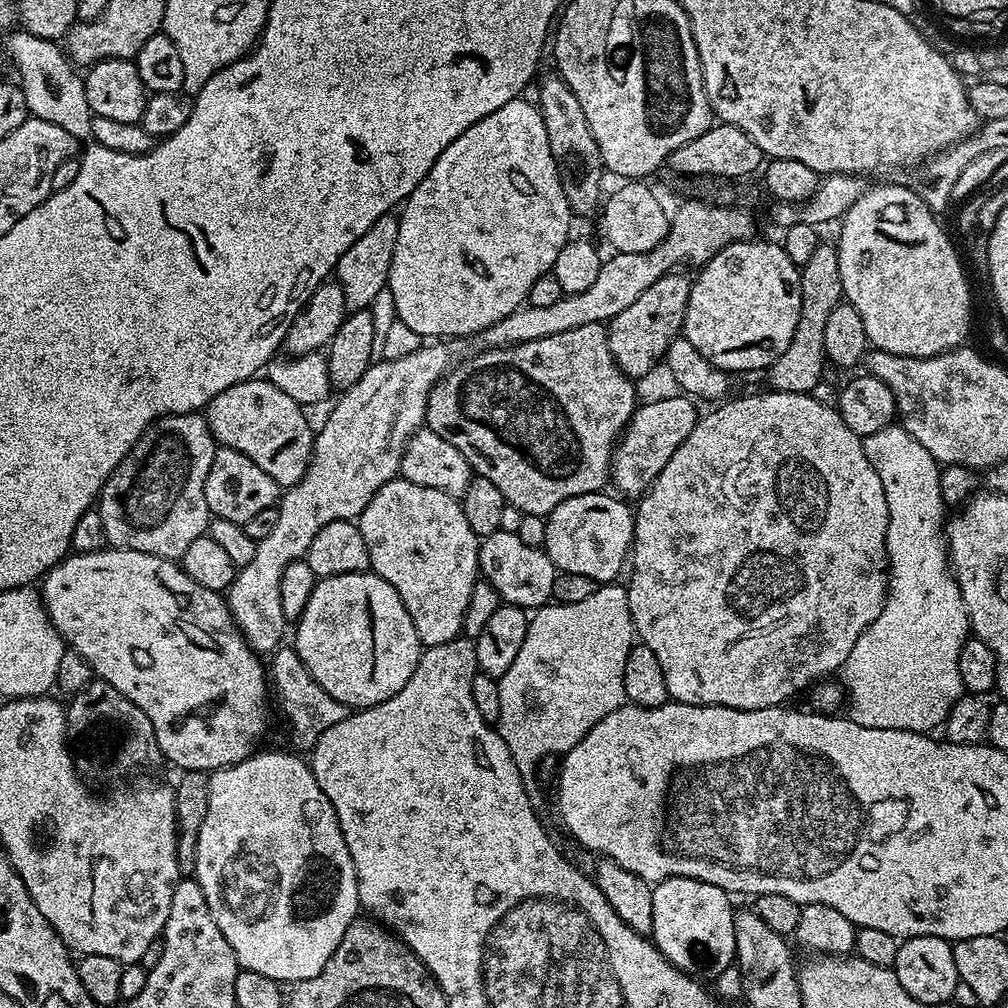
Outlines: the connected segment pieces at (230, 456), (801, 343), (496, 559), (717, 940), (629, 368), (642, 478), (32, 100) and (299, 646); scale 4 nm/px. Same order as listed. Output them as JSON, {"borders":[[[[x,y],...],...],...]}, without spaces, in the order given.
{"borders":[[[[217,447],[214,462],[210,466],[210,474],[206,474],[206,506],[215,519],[244,525],[261,510],[277,507],[281,495],[280,485],[274,482],[274,478],[270,478],[270,474],[266,474],[266,470],[254,466],[254,462],[246,458],[246,454],[238,454],[238,450],[233,448]]],[[[822,242],[818,246],[818,250],[814,250],[814,255],[810,257],[810,262],[806,262],[800,268],[800,289],[802,290],[802,302],[804,303],[800,308],[800,321],[798,326],[794,330],[794,338],[790,338],[790,346],[786,346],[786,350],[782,350],[782,354],[777,358],[777,360],[772,364],[771,368],[767,369],[766,376],[773,389],[778,392],[806,392],[809,394],[815,393],[817,390],[816,387],[820,384],[820,379],[824,376],[824,366],[826,367],[826,357],[824,355],[825,347],[825,325],[829,319],[829,315],[833,313],[834,308],[839,306],[842,303],[842,297],[844,291],[842,290],[842,274],[838,274],[838,254],[836,253],[837,245],[835,243],[828,244],[828,242]]],[[[501,530],[483,537],[480,541],[480,576],[488,581],[494,590],[498,590],[501,601],[513,604],[525,610],[535,610],[544,607],[552,600],[554,578],[558,574],[554,562],[544,552],[543,548],[526,546],[515,531]]],[[[666,878],[652,889],[654,914],[650,939],[660,953],[679,972],[695,976],[701,982],[709,982],[720,976],[736,959],[734,946],[733,897],[710,882],[698,882],[698,878]]],[[[683,271],[667,272],[650,290],[646,290],[631,306],[626,306],[622,314],[607,321],[608,345],[610,354],[617,366],[627,376],[639,378],[651,370],[655,364],[659,365],[668,353],[672,340],[681,335],[686,314],[686,302],[690,298],[692,280],[684,277]]],[[[683,394],[664,396],[661,400],[652,400],[649,404],[641,403],[613,451],[610,469],[610,484],[621,497],[639,498],[648,491],[658,474],[662,474],[662,466],[674,458],[674,450],[686,442],[686,434],[694,430],[698,419],[697,405]]],[[[23,30],[9,31],[3,40],[9,58],[16,60],[16,72],[20,75],[18,83],[26,94],[26,106],[29,113],[37,120],[64,124],[66,120],[64,118],[64,88],[79,89],[82,84],[81,73],[68,59],[65,49],[55,40],[47,40]]],[[[371,570],[319,577],[310,594],[310,602],[306,602],[306,610],[302,610],[294,628],[296,653],[306,670],[310,670],[314,682],[318,682],[330,698],[338,698],[338,702],[347,704],[352,710],[369,708],[394,698],[394,694],[410,682],[410,674],[414,674],[420,661],[422,645],[418,630],[414,630],[414,622],[402,598],[398,598],[398,590]]]]}

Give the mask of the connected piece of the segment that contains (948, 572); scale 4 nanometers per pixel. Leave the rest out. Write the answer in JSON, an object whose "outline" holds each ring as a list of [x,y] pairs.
{"outline":[[[896,422],[863,437],[863,442],[866,458],[870,458],[878,478],[882,478],[882,490],[886,494],[888,597],[882,606],[882,614],[878,614],[862,638],[854,642],[854,650],[850,650],[850,658],[844,663],[842,687],[846,693],[846,708],[848,704],[846,716],[858,722],[858,726],[928,734],[943,725],[954,702],[965,695],[962,674],[958,674],[958,654],[970,636],[968,611],[948,559],[946,505],[940,489],[942,468],[930,450]]]}

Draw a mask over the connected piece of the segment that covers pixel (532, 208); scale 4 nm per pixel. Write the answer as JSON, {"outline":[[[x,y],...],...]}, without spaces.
{"outline":[[[522,99],[506,102],[506,106],[494,110],[494,114],[486,114],[470,130],[466,130],[430,166],[426,178],[414,186],[414,190],[408,195],[398,212],[400,229],[398,230],[398,242],[394,242],[394,258],[390,262],[390,274],[388,275],[388,290],[394,296],[396,307],[396,319],[414,330],[421,338],[451,338],[453,336],[472,336],[475,332],[486,330],[494,326],[506,314],[510,314],[515,308],[521,307],[527,301],[530,294],[530,286],[538,282],[538,278],[551,273],[554,262],[558,258],[558,250],[566,246],[570,239],[568,231],[572,228],[574,217],[570,206],[566,202],[566,194],[562,194],[562,182],[558,182],[558,166],[550,154],[550,138],[546,138],[546,122],[542,122],[542,114],[536,104],[531,104]]]}

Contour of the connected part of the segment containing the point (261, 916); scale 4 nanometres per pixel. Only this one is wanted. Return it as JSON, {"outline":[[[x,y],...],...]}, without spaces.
{"outline":[[[291,751],[260,752],[246,757],[242,762],[232,764],[228,768],[220,768],[208,777],[210,782],[210,810],[206,810],[206,818],[202,821],[202,831],[198,834],[198,866],[195,880],[202,886],[202,894],[206,894],[206,902],[210,906],[210,914],[214,922],[218,922],[218,930],[230,942],[230,950],[234,950],[237,965],[243,970],[254,970],[254,974],[266,974],[266,978],[274,978],[281,982],[299,982],[306,978],[314,978],[326,966],[330,954],[338,950],[346,930],[358,918],[361,911],[358,894],[358,878],[354,870],[354,858],[350,858],[350,850],[346,850],[346,838],[342,838],[342,826],[338,822],[338,814],[334,806],[326,798],[322,786],[314,778],[309,761],[299,760]]]}

